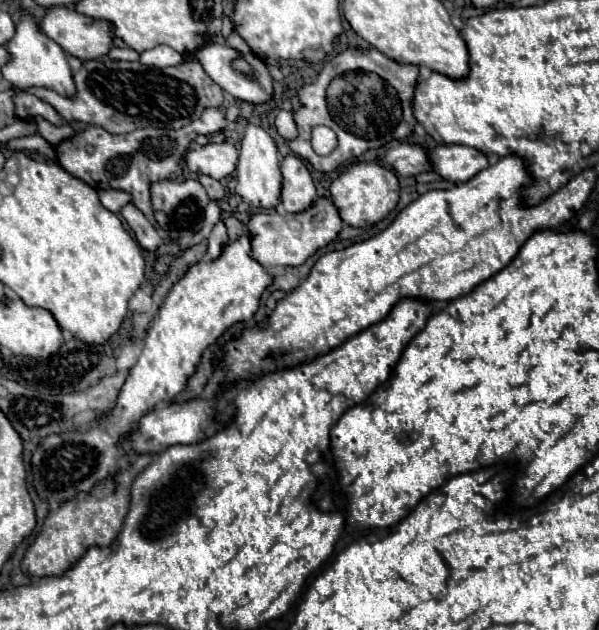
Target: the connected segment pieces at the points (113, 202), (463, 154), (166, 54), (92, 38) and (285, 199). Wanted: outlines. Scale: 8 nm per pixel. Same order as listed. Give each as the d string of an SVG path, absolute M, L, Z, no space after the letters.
M108 189L108 191L98 191L102 205L112 211L118 213L120 207L124 207L128 201L132 201L132 195L128 195L126 191L116 191L116 189Z
M438 145L430 151L434 171L440 173L446 181L468 181L478 171L486 169L488 155L480 149L468 145Z
M158 45L154 49L148 49L148 51L142 51L140 55L140 63L144 65L156 65L156 67L168 67L168 65L178 65L184 57L174 51L172 47L168 45Z
M52 7L48 9L48 15L44 17L44 21L40 23L40 29L54 39L66 53L78 57L80 61L88 61L88 59L98 59L108 55L108 51L112 49L112 23L102 21L102 19L90 19L86 15L80 15L76 9L72 7Z
M286 155L282 161L282 205L288 213L304 211L316 199L316 187L306 163L296 155Z

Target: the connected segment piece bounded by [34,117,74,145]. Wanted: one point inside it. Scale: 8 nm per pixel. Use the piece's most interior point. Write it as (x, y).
(53, 134)

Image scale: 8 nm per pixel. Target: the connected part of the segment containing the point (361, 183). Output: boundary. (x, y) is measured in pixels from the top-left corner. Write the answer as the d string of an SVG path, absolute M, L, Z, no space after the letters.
M356 161L348 165L330 185L330 197L340 211L344 223L352 227L366 227L384 219L398 203L398 177L392 169L386 169L374 161Z

